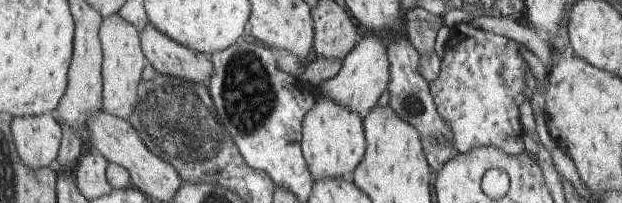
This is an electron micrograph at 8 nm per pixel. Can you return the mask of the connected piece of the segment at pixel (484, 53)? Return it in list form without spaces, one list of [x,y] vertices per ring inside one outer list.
[[[462,22],[452,27],[444,48],[441,73],[429,85],[437,111],[451,128],[460,154],[476,147],[498,147],[512,156],[524,153],[520,106],[526,99],[526,63],[518,43]]]

